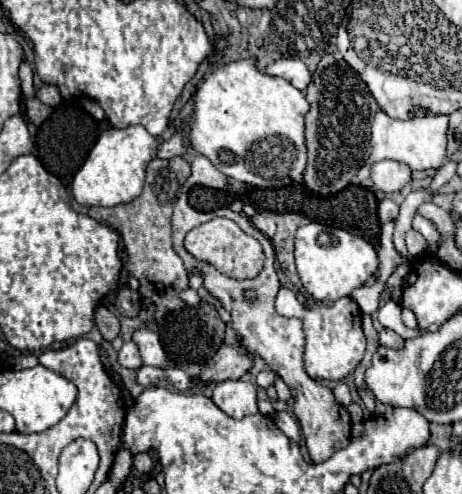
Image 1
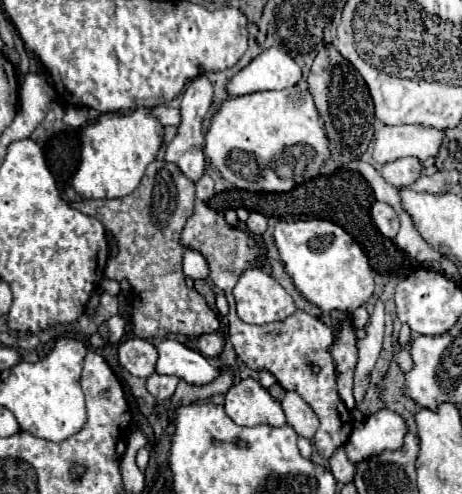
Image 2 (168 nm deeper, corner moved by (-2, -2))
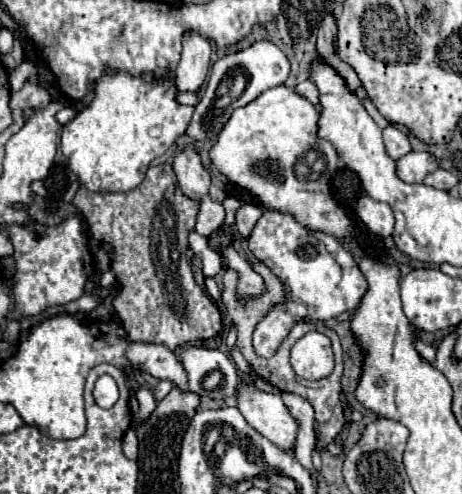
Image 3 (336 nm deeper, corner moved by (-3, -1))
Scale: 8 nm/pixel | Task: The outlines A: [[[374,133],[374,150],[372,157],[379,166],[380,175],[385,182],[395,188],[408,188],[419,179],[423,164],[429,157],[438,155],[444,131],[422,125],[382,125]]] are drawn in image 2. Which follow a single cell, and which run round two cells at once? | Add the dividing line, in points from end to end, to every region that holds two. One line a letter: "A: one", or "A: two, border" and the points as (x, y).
A: two, border (421, 162), (414, 156), (408, 155), (392, 161), (386, 161), (379, 166)

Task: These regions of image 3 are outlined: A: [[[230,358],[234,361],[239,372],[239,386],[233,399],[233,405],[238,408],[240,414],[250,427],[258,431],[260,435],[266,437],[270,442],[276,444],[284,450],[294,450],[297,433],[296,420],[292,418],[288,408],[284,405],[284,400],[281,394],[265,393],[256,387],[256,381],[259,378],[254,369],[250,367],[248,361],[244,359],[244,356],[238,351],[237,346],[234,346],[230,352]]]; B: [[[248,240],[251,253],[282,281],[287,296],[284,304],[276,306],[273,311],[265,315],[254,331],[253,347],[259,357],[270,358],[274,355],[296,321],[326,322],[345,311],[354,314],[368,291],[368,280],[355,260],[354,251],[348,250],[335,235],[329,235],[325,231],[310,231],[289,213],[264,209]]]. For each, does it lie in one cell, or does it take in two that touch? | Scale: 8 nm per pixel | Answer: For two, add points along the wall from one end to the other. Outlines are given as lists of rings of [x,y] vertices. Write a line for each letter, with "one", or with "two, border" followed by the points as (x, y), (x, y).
A: one
B: one

